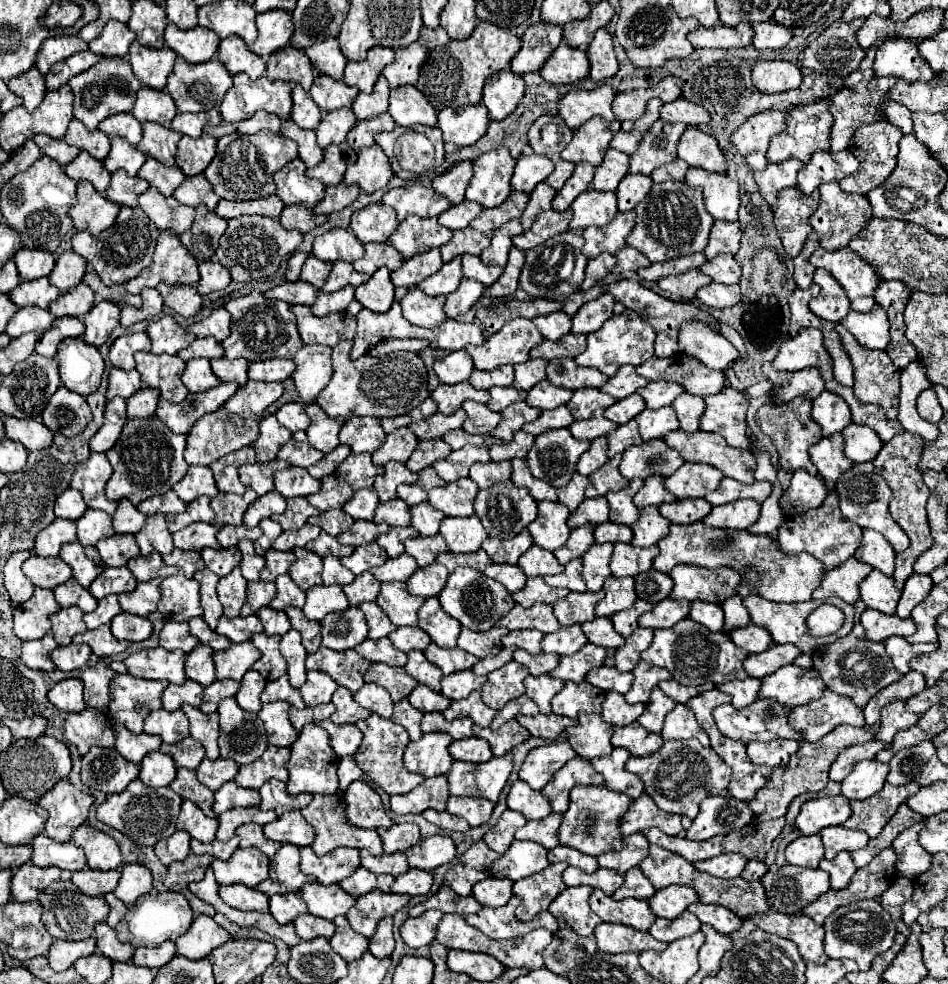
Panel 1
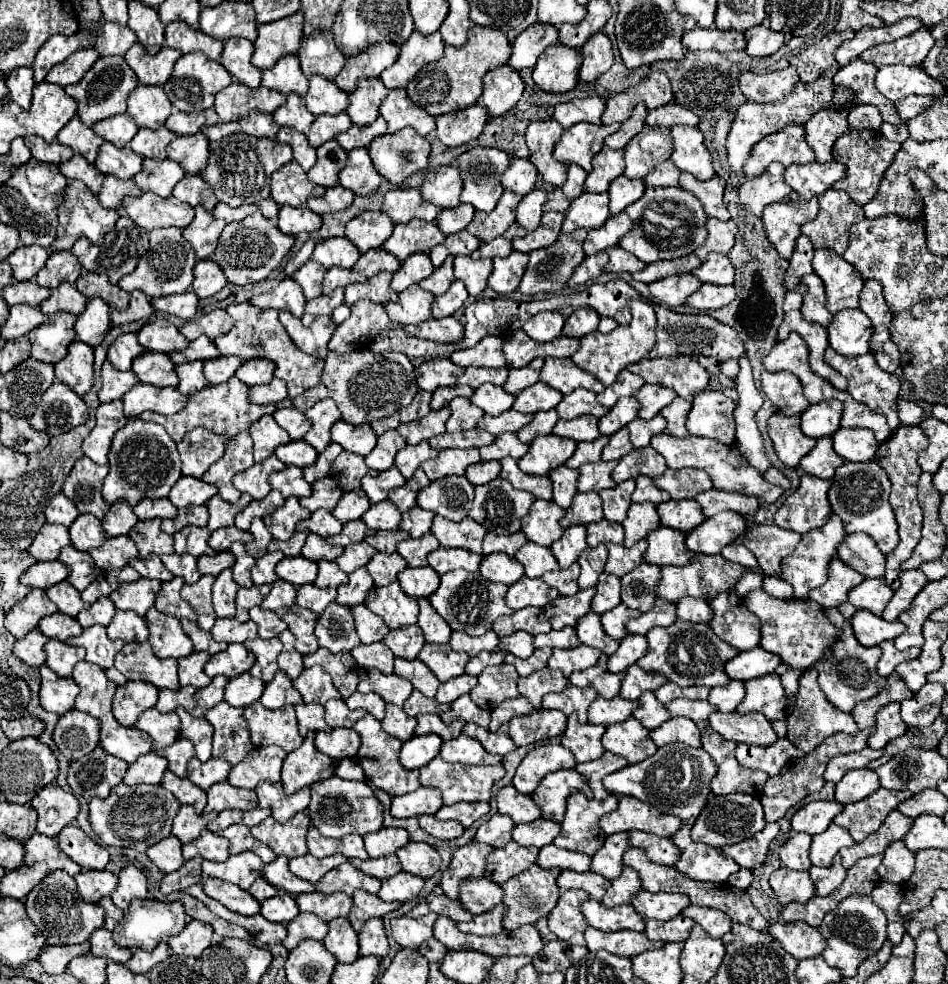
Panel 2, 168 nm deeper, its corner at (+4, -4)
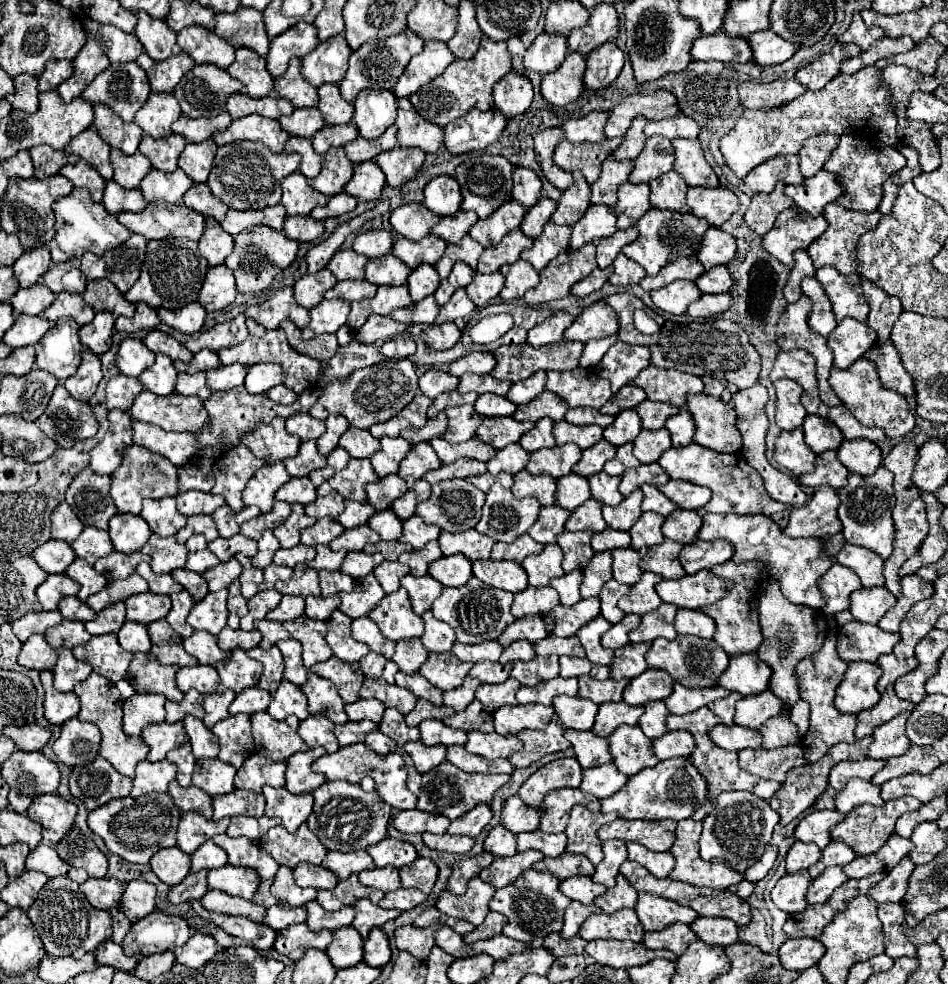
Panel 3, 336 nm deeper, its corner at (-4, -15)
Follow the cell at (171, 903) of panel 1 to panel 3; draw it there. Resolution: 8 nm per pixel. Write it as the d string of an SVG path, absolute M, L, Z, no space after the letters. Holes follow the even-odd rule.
M157 910L131 926L121 948L131 956L151 956L185 944L189 936L191 932L183 918Z

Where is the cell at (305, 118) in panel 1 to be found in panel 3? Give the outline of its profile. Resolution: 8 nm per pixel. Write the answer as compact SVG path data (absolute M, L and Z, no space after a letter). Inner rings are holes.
M295 108L291 116L281 116L279 122L285 132L301 138L313 138L315 132L325 126L323 116L317 108Z

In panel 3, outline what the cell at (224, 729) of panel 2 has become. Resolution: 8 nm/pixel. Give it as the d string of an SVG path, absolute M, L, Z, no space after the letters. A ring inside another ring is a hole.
M247 714L229 716L217 722L211 732L219 738L219 760L241 768L243 760L255 752L253 734L251 734L251 720Z

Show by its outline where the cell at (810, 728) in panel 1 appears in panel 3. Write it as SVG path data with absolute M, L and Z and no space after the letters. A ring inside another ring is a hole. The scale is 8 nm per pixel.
M827 634L823 648L819 652L803 658L795 668L801 700L807 700L811 704L811 726L809 726L809 732L805 734L805 738L799 742L805 756L807 756L807 762L817 762L823 754L827 754L827 750L833 744L839 744L839 742L851 744L855 740L855 716L853 714L841 714L833 706L835 688L839 686L839 682L845 674L845 668L847 668L847 664L837 656L835 644L837 644L837 636Z

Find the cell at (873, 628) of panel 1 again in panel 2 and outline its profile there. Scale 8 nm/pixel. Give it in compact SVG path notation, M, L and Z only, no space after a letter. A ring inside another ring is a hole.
M857 611L851 619L851 625L857 641L865 647L873 647L873 645L879 645L881 641L895 639L905 631L905 625L901 621L889 623L883 617L871 615L869 611Z

